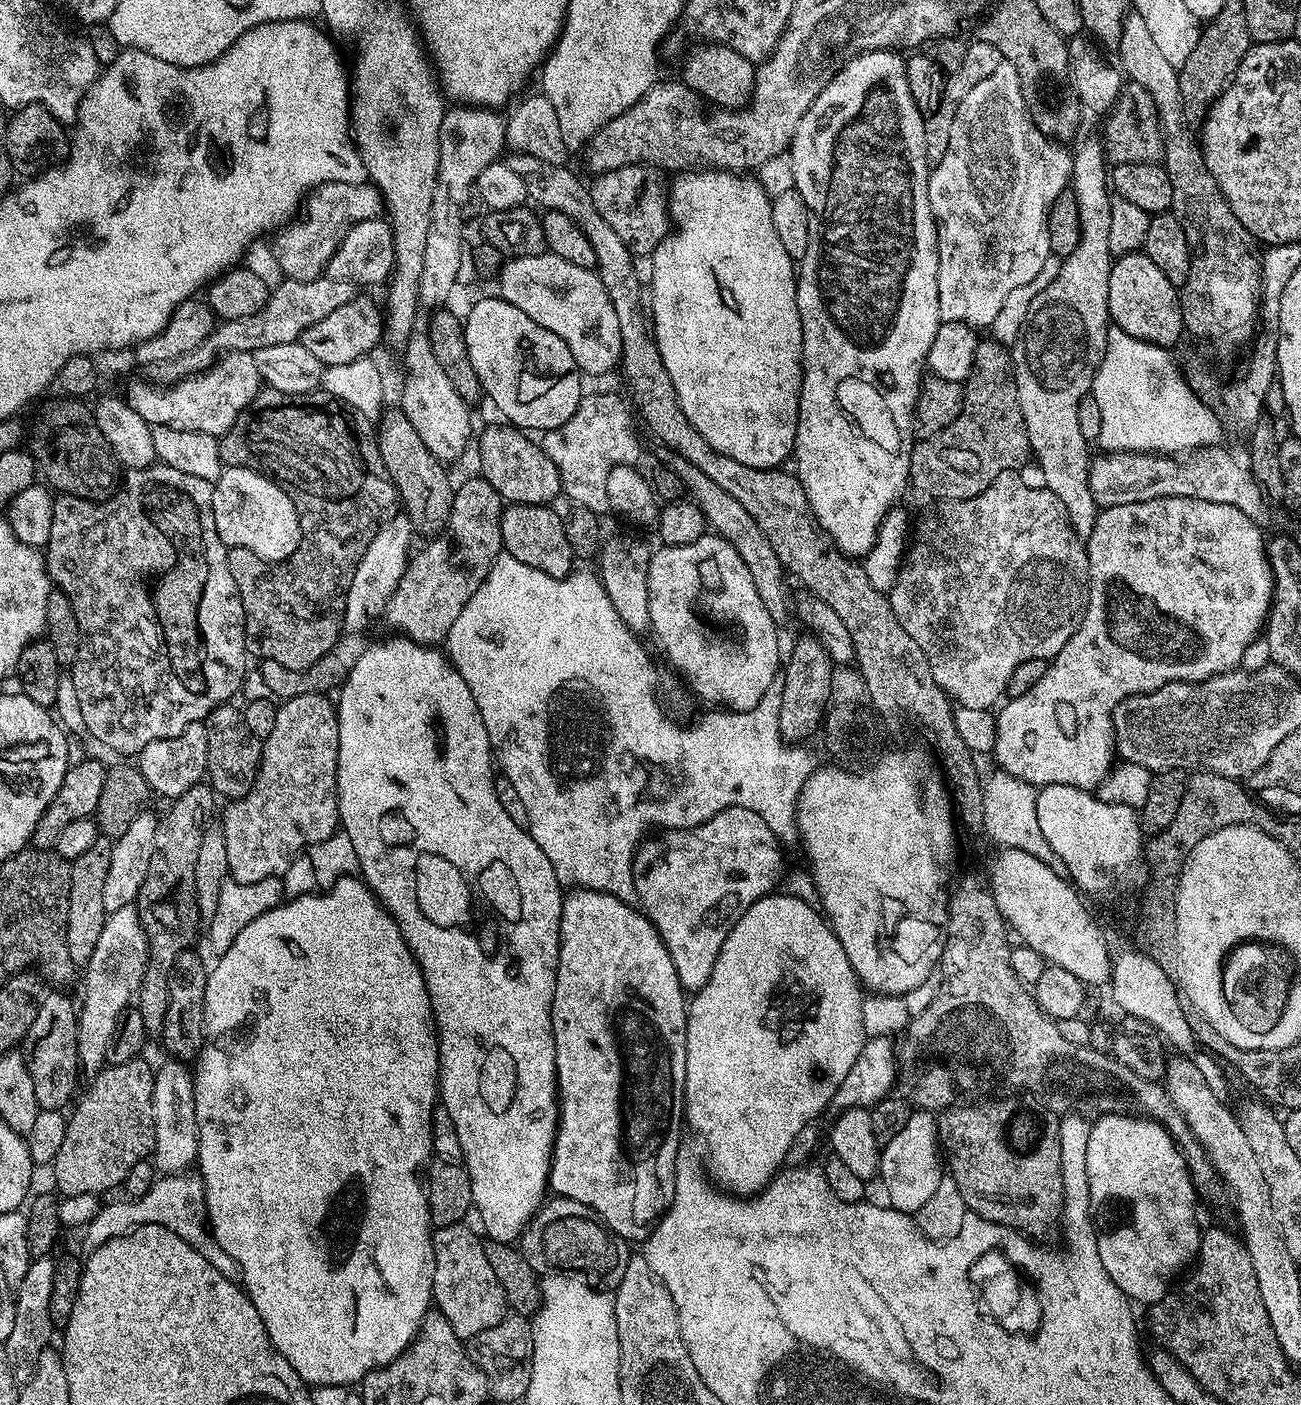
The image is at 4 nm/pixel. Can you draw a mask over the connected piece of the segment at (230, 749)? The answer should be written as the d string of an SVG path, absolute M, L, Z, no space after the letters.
M232 702L218 705L202 722L206 730L207 779L211 787L221 797L228 796L229 801L239 800L252 789L256 772L260 769L262 747L260 739L250 734L250 726L246 726L243 711L239 707L235 708L234 705L235 703Z

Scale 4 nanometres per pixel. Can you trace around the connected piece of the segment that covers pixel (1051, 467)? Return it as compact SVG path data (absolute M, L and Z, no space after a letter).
M1099 139L1088 140L1080 149L1075 149L1070 191L1078 202L1078 246L1070 255L1063 257L1060 272L1050 282L1050 286L1046 286L1046 290L1042 290L1030 302L1026 310L1026 322L1019 325L1018 339L1011 345L1010 351L1012 373L1016 375L1018 406L1022 406L1022 418L1026 422L1026 434L1032 447L1034 464L1036 460L1044 475L1043 487L1048 488L1063 502L1074 530L1081 538L1086 538L1094 530L1098 507L1088 485L1090 441L1082 438L1082 430L1078 426L1078 402L1091 393L1092 380L1104 356L1110 327L1108 283L1114 259L1110 250L1110 206L1113 197L1110 191L1110 164Z

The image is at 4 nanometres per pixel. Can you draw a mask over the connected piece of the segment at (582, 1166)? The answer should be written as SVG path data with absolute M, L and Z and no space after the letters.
M589 888L569 891L564 897L560 919L560 961L556 967L556 989L552 999L552 1033L556 1051L556 1090L560 1102L560 1122L556 1126L556 1141L552 1147L548 1186L556 1196L565 1196L574 1202L590 1205L612 1235L621 1236L626 1242L643 1242L652 1232L656 1221L667 1212L674 1198L676 1157L682 1151L680 1124L682 1128L686 1120L684 1083L688 1004L684 987L678 982L678 972L674 970L674 962L670 962L670 954L658 930L643 911L630 907L632 906L627 901L619 900L608 892L592 891Z

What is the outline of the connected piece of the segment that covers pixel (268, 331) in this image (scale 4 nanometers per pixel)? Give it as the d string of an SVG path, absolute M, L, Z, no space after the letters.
M327 274L317 280L289 280L279 281L281 284L271 289L268 301L258 310L258 314L250 314L246 318L234 318L217 323L203 342L192 352L182 354L173 360L161 364L149 364L146 376L149 381L161 386L175 384L178 380L185 380L187 376L195 376L197 372L204 372L211 368L225 352L254 353L262 347L275 346L279 343L294 343L299 341L300 335L314 322L322 322L326 314L338 310L346 302L354 298L354 285L345 280L331 280Z

